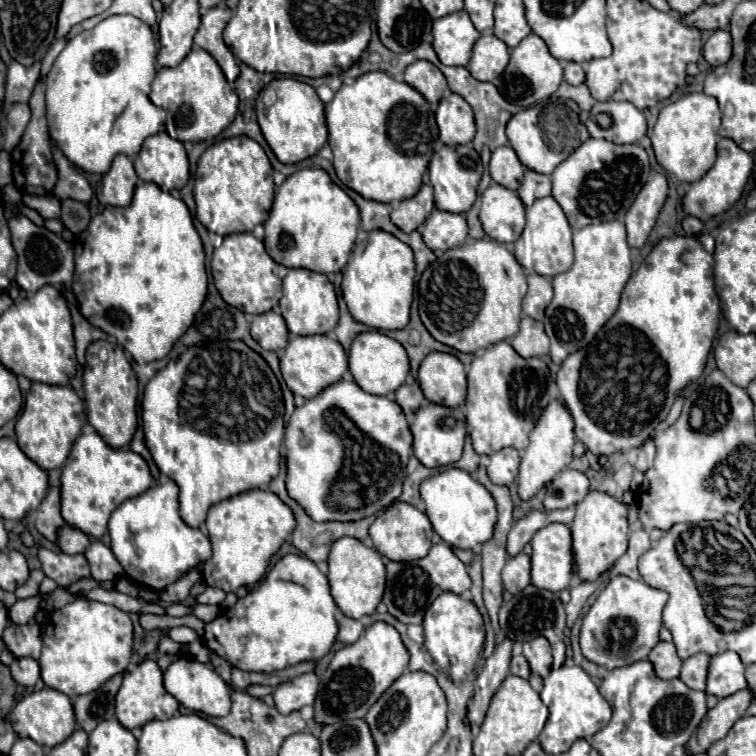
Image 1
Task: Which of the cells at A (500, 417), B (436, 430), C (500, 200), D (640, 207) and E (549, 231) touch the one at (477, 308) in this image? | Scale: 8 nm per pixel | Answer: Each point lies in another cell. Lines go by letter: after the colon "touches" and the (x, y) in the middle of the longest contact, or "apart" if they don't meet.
A: touches (491, 344)
B: apart
C: touches (496, 240)
D: apart
E: touches (517, 261)

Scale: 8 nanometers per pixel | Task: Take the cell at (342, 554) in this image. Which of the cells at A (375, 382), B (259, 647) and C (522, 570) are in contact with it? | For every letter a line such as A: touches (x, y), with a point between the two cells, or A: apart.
A: apart
B: touches (330, 592)
C: apart

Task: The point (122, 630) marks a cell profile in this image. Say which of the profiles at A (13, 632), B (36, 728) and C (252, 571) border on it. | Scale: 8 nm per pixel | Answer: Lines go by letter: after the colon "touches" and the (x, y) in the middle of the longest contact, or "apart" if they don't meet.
A: touches (42, 642)
B: touches (58, 690)
C: apart

